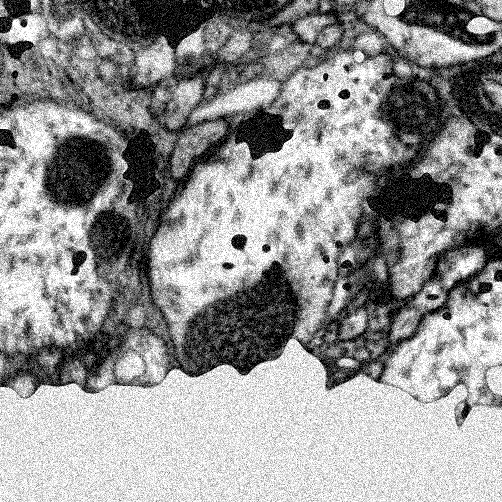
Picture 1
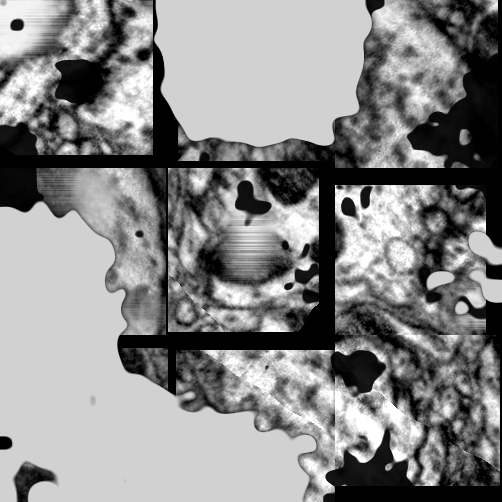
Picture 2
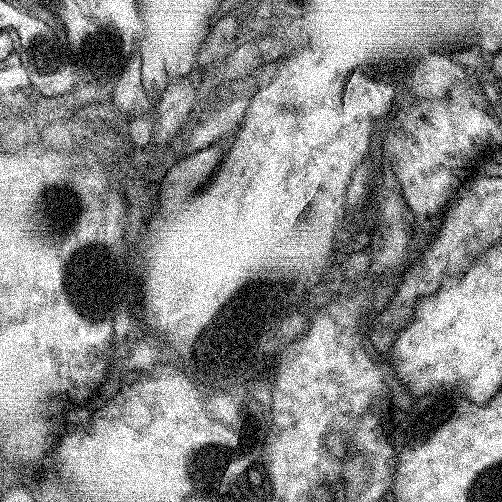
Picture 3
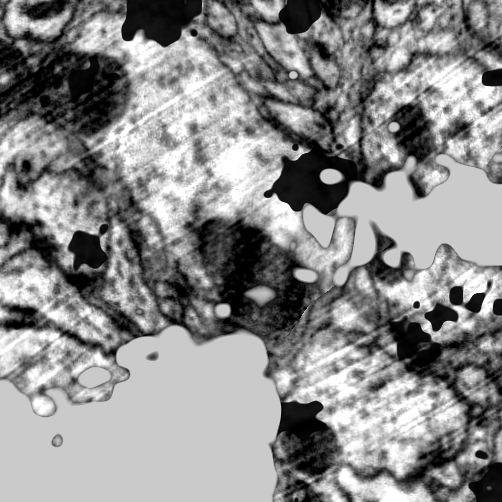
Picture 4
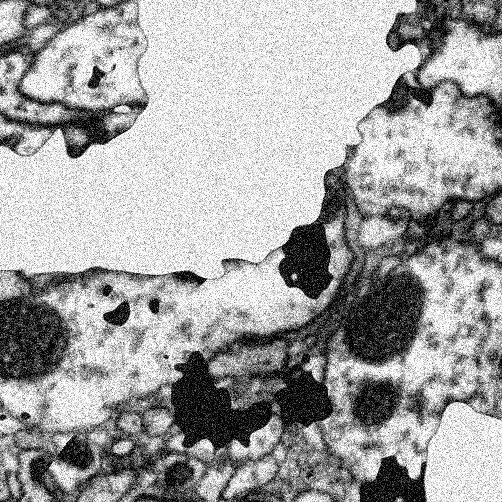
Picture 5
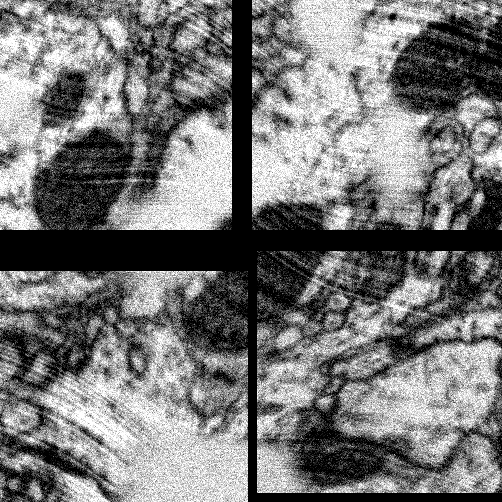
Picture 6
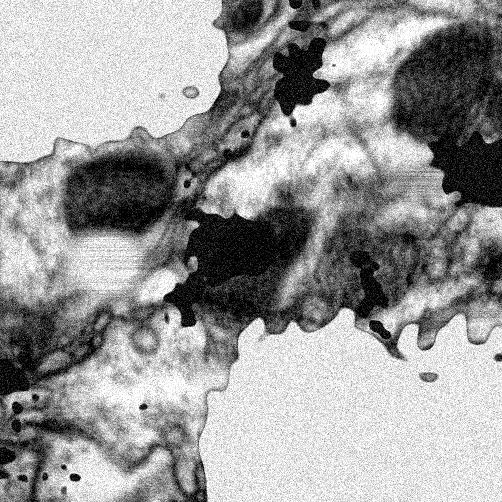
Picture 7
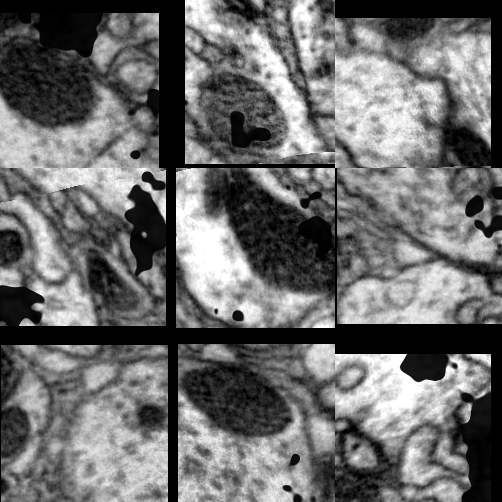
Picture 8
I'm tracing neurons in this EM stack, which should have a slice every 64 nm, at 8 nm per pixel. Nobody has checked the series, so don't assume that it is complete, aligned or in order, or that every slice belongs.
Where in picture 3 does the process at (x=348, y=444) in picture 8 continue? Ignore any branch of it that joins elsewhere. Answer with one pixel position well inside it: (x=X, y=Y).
(x=27, y=442)

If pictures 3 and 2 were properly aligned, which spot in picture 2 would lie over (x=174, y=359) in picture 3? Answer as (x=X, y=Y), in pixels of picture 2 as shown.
(x=404, y=318)

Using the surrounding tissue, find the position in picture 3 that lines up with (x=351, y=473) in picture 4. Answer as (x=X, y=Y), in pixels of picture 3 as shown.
(x=187, y=500)

